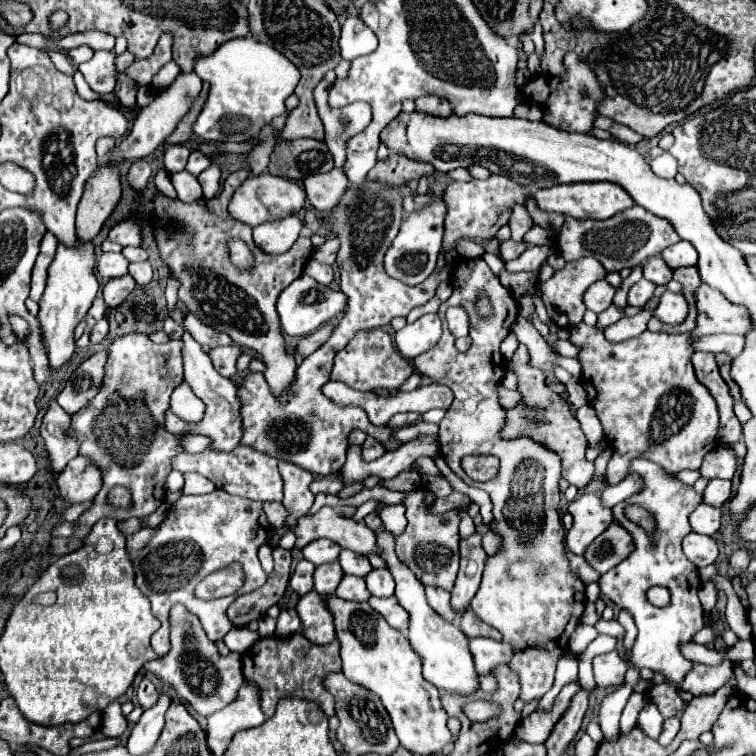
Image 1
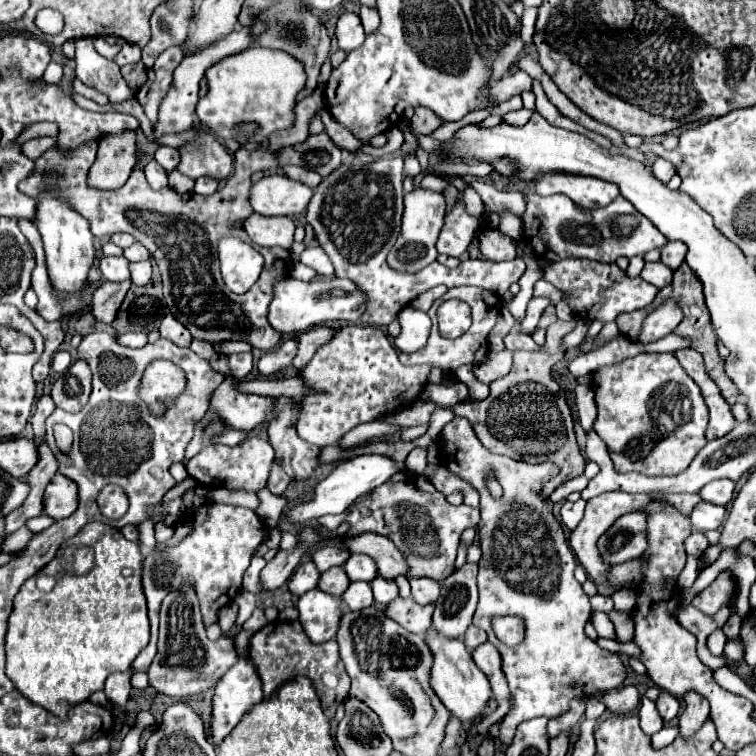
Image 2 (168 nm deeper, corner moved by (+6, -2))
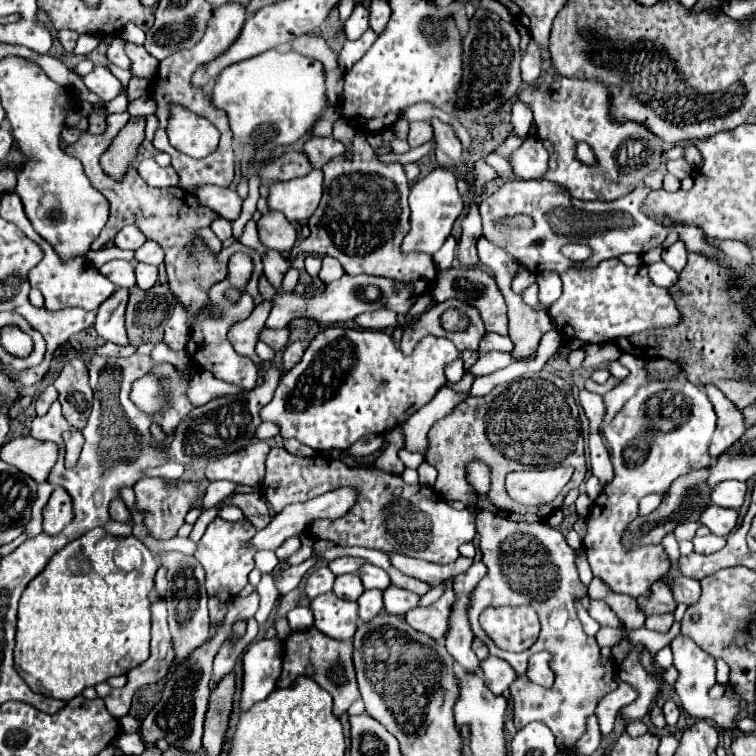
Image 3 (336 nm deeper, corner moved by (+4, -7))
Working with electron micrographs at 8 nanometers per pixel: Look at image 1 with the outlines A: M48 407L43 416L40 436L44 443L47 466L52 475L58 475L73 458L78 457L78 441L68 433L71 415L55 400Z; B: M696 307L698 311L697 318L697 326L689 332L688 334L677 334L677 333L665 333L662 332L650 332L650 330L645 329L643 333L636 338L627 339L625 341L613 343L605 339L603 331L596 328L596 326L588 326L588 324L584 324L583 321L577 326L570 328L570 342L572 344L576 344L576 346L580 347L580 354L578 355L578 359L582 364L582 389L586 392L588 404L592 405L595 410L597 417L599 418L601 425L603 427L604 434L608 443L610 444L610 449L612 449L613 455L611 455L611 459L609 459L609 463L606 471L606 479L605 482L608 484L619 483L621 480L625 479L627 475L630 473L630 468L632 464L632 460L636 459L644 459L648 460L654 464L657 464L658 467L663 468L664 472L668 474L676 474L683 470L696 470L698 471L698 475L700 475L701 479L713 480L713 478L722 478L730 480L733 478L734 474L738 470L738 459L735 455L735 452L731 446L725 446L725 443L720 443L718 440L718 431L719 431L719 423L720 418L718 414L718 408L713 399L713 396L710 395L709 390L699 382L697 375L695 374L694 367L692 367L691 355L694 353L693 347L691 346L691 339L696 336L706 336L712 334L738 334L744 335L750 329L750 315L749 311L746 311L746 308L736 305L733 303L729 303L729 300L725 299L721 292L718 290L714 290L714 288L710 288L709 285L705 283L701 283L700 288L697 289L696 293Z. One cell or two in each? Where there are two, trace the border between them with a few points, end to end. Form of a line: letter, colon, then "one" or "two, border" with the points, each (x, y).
A: one
B: two, border (720, 445), (711, 449), (703, 457), (698, 470)

